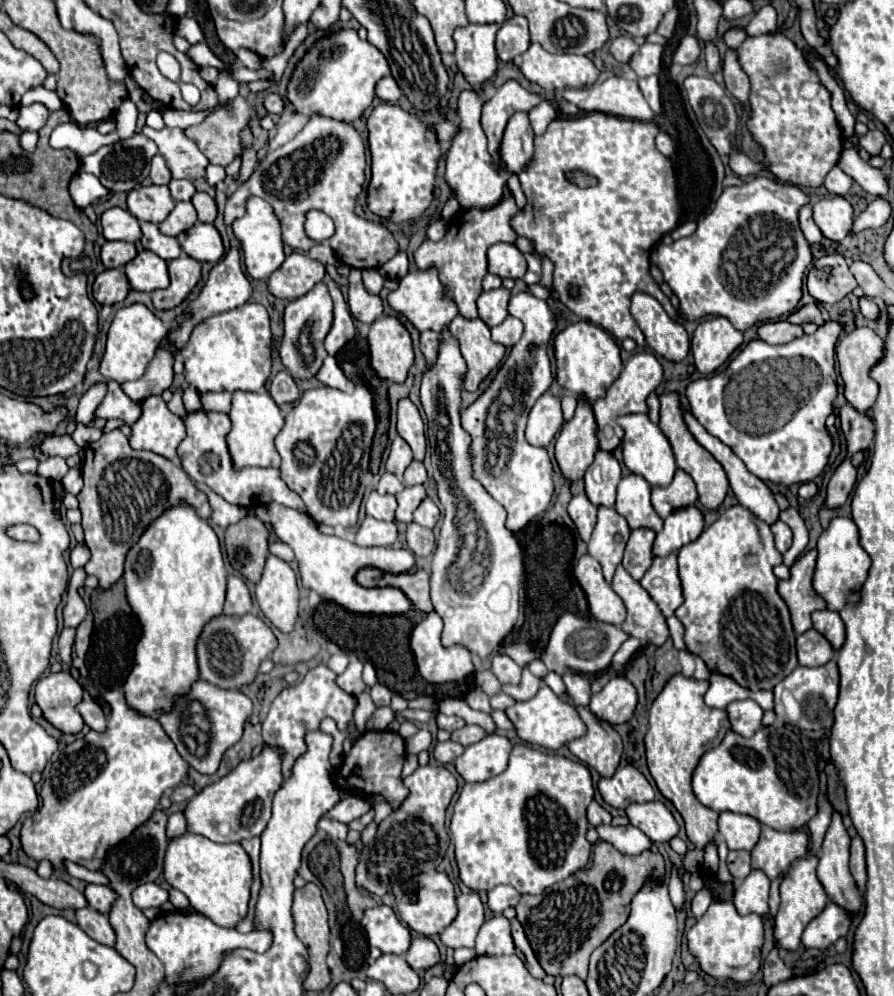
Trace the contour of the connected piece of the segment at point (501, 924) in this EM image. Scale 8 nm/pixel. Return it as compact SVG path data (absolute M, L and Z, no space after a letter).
M494 916L486 920L476 938L478 956L500 956L514 954L514 942L510 936L510 922L504 916Z

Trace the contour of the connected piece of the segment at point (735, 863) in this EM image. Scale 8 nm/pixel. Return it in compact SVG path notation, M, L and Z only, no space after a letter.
M734 850L726 858L728 870L734 876L734 882L742 882L750 874L750 852L746 850Z

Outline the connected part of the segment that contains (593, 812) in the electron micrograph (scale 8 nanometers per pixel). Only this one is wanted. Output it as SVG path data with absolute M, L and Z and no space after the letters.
M592 800L590 806L588 806L588 822L590 822L590 826L596 828L600 824L610 824L610 820L612 820L612 816L596 800Z

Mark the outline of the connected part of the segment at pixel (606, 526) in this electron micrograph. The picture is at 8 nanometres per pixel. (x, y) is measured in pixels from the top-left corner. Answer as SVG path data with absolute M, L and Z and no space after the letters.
M598 508L598 524L588 542L588 554L600 562L606 582L612 580L618 564L622 562L628 536L630 528L614 508Z

